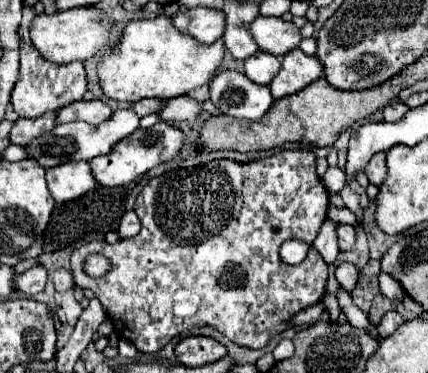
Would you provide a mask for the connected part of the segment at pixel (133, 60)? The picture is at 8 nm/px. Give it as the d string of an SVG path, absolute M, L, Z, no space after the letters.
M155 16L131 22L117 48L103 56L99 64L99 82L103 92L113 100L137 102L141 98L175 98L209 84L225 54L223 40L201 44L193 36L179 32L169 16Z

